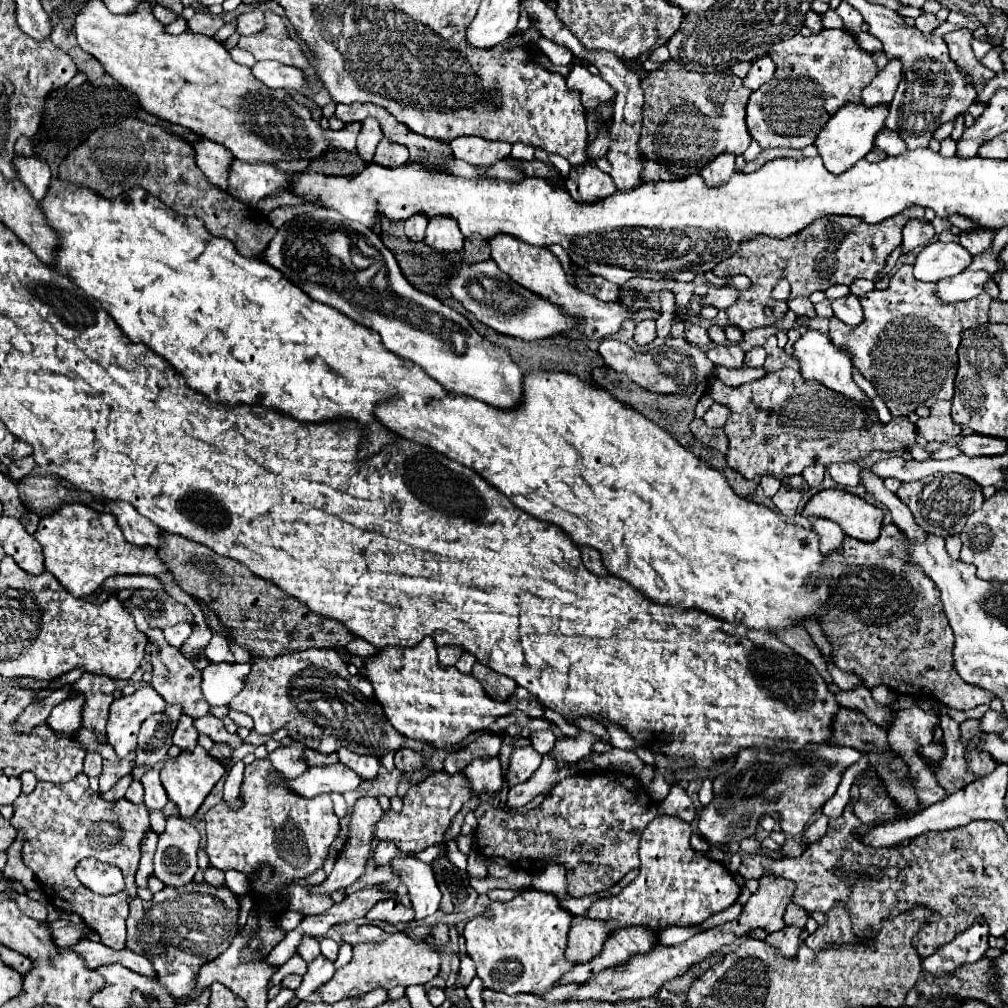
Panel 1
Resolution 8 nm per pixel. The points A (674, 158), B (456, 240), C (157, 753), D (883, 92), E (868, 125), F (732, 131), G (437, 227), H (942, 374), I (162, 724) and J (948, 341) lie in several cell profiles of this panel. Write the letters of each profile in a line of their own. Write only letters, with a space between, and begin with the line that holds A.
A F
B G
C I
D
E
H J

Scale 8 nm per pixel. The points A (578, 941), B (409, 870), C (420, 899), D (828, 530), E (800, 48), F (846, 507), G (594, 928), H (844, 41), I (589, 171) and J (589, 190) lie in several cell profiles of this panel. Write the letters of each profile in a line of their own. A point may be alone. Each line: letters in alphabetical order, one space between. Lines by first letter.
A G
B C
D
E H
F
I J

